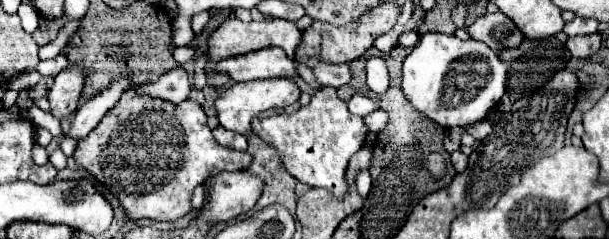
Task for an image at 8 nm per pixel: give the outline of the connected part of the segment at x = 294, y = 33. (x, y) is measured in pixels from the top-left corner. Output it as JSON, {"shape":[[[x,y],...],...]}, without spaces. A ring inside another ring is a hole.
{"shape":[[[231,16],[231,18],[227,18],[213,34],[211,34],[211,38],[209,38],[209,54],[211,54],[211,64],[207,66],[207,76],[209,76],[209,84],[211,86],[215,86],[215,88],[219,88],[219,86],[223,86],[225,82],[227,82],[227,76],[225,74],[215,74],[215,72],[211,72],[213,70],[213,64],[217,62],[217,60],[221,60],[221,58],[229,58],[229,56],[235,56],[235,54],[247,54],[247,52],[255,52],[255,50],[261,50],[261,48],[273,48],[273,46],[277,46],[277,48],[281,48],[293,62],[295,62],[295,48],[299,46],[299,42],[301,42],[301,30],[297,28],[297,24],[295,22],[291,22],[291,20],[277,20],[277,18],[273,18],[273,20],[259,20],[259,22],[241,22],[241,20],[237,20],[235,16]]]}

